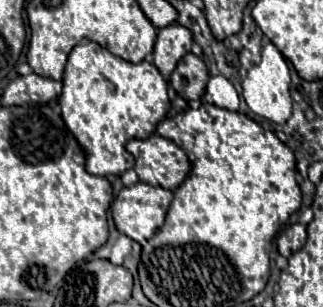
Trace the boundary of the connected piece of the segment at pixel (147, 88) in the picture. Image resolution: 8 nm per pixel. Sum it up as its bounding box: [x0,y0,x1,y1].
[60,40,170,176]

